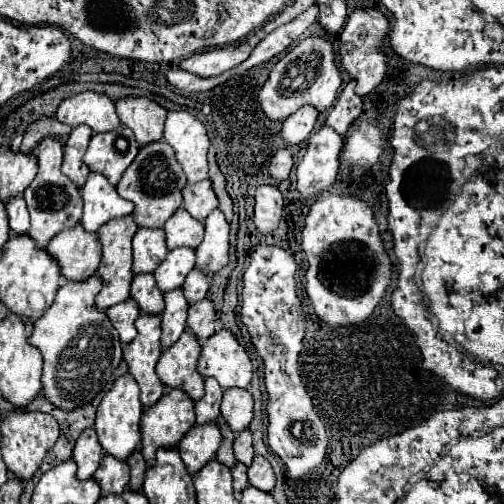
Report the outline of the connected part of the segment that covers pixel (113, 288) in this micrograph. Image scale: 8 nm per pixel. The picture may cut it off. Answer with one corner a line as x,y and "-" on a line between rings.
127,215
125,219
115,219
113,223
105,223
101,231
97,231
101,245
103,245
103,257
101,265
97,269
97,275
103,279
103,289
97,295
97,307
107,309
111,305
117,305
129,297
129,287
133,281
133,255
131,255
131,239
137,231
137,223
133,215

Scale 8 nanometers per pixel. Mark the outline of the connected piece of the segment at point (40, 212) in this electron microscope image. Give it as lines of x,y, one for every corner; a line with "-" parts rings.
49,137
43,139
37,145
35,151
37,159
39,159
39,173
33,179
33,183
29,183
29,187
25,189
25,201
31,213
31,229
29,235
37,241
39,247
45,247
53,235
57,235
59,231
73,227
81,221
81,191
79,187
73,187
73,181
61,173
61,161
63,161
63,145
57,143
57,139

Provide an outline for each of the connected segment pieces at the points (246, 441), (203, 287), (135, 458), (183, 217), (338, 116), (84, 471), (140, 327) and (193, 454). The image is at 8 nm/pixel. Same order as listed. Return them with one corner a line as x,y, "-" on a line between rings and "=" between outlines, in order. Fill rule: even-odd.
245,429
245,431
241,431
241,433
237,435
233,449
235,449
237,461
241,461
241,463
245,463
245,465
251,465
255,453
253,453
253,437
251,437
251,431
249,431
249,429
=
197,267
187,275
185,283
183,283
183,293
185,293
185,299
189,303
197,303
201,299
205,299
209,291
209,277
207,275
201,275
197,271
=
139,449
133,451
133,455
129,455
127,463
129,463
129,467
131,467
131,481
129,481
129,487
131,487
133,491
141,491
143,481
145,481
145,471
147,471
147,463
145,463
143,453
141,453
=
179,207
171,219
167,219
165,223
165,235
167,235
167,247
175,249
175,247
197,247
203,239
203,223
193,219
193,215
189,215
183,207
=
353,79
345,85
345,89
341,91
341,95
337,97
333,109
329,111
329,117
327,117
327,125
331,125
337,133
341,135
347,135
351,123
357,119
357,115
361,113
361,97
357,97
355,93
355,85
=
89,427
79,435
79,439
75,443
75,451
73,451
73,459
79,467
77,477
79,479
89,479
93,475
93,471
97,471
97,467
101,463
101,457
103,457
101,443
99,443
93,427
=
141,313
135,321
137,337
129,343
123,351
123,359
129,365
129,373
137,379
141,387
141,403
149,407
159,401
165,393
165,385
161,383
159,375
155,373
155,363
161,355
161,317
159,315
145,315
=
213,421
205,425
193,425
185,433
177,449
189,473
195,475
209,459
213,459
219,445
221,445
221,431
219,431
219,423

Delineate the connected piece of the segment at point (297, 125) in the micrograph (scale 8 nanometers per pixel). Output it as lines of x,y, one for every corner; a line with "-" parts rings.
309,105
301,107
293,115
289,115
289,119
283,121
281,137
285,141
289,141
291,145
297,145
297,143
305,141
311,135
311,131
313,131
313,127
317,123
317,117
319,117
317,107
309,107

